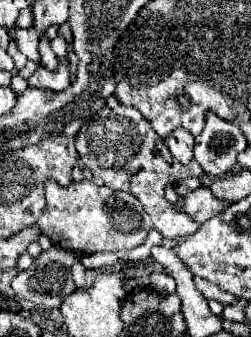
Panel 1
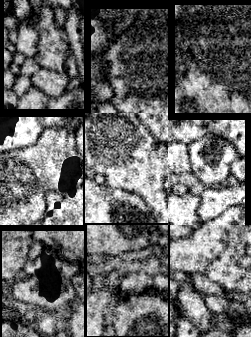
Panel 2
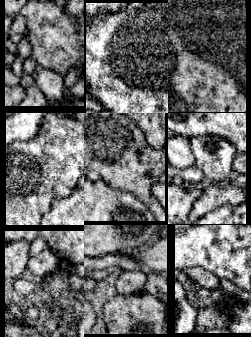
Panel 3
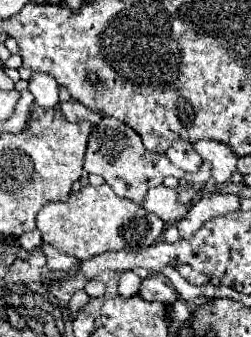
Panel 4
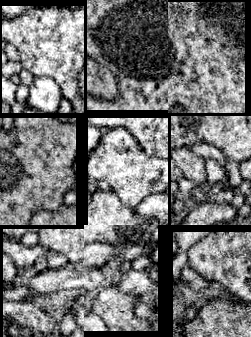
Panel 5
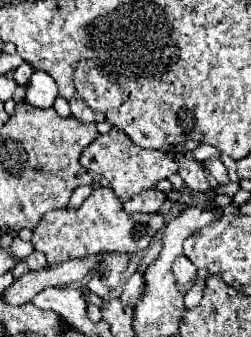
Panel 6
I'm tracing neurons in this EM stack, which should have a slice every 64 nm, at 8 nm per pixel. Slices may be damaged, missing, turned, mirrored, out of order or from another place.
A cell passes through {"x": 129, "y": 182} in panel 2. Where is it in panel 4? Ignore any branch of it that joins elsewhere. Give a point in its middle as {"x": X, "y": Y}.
{"x": 115, "y": 152}

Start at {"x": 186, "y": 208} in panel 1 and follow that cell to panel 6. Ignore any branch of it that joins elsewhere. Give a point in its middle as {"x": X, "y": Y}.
{"x": 148, "y": 202}

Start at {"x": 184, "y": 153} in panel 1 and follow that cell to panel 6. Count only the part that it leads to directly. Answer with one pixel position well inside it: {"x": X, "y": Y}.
{"x": 191, "y": 171}

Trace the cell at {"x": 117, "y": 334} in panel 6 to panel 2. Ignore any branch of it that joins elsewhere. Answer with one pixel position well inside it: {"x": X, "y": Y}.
{"x": 144, "y": 325}

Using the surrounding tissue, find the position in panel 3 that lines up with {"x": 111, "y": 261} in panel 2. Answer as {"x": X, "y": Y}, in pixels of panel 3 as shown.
{"x": 108, "y": 259}

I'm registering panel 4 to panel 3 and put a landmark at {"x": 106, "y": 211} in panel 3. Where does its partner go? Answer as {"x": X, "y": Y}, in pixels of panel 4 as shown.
{"x": 109, "y": 215}

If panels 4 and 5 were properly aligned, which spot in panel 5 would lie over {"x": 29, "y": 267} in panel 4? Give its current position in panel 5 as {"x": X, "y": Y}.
{"x": 32, "y": 271}

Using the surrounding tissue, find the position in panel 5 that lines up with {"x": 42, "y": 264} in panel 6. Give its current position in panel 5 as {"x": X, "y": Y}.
{"x": 45, "y": 268}

